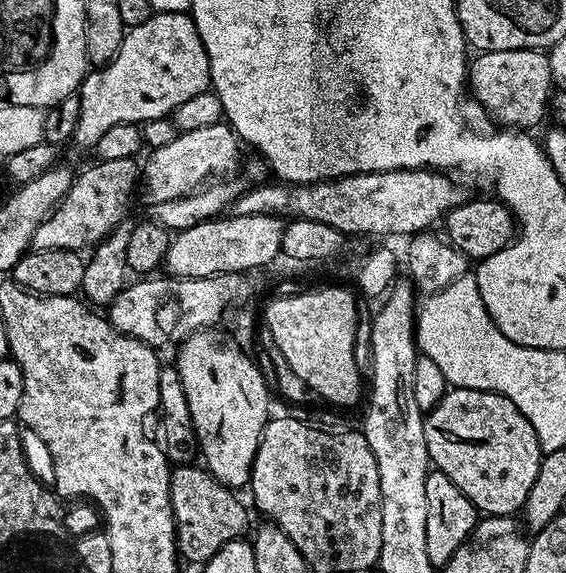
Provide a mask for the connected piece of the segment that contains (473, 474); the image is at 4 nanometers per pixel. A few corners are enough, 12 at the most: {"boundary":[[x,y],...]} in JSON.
{"boundary":[[451,387],[431,465],[486,516],[525,509],[544,453],[499,392]]}

